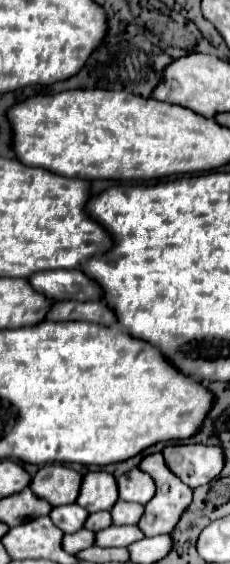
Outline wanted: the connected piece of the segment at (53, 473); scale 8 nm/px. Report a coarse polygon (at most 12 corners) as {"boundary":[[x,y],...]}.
{"boundary":[[60,464],[34,474],[30,490],[52,506],[72,504],[82,476]]}

